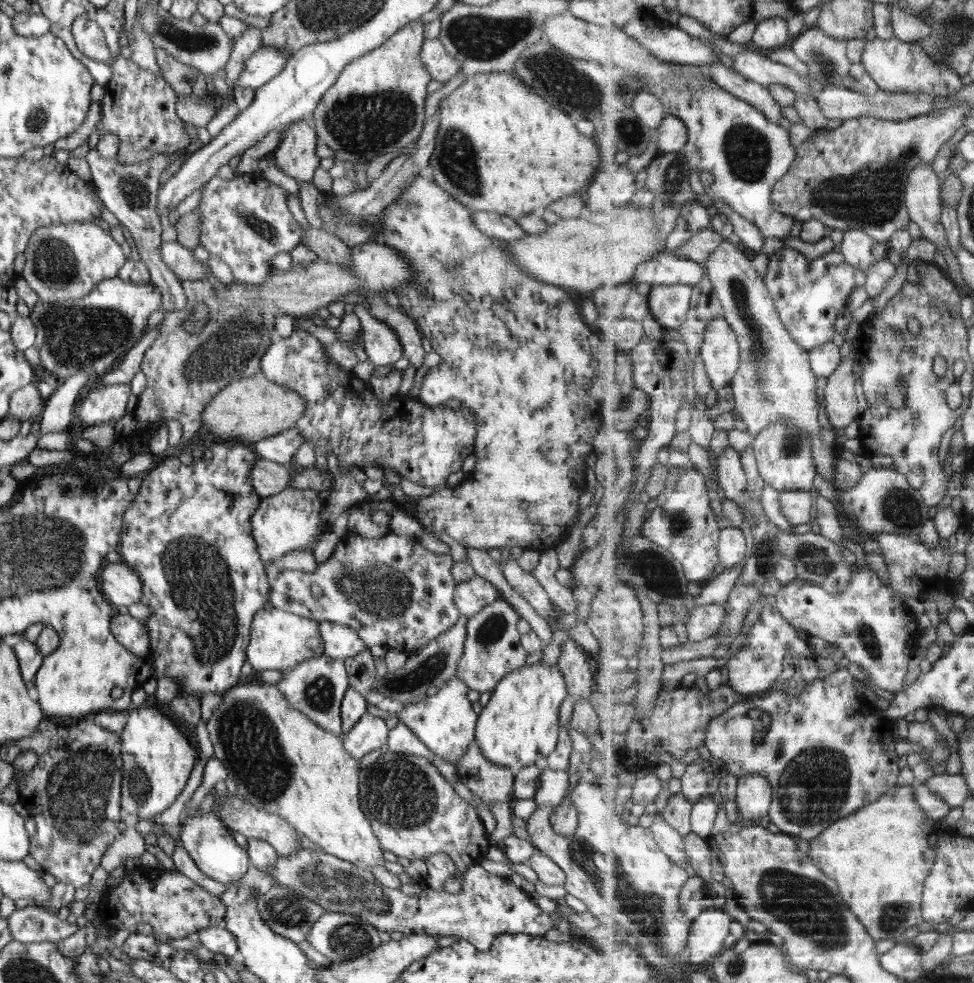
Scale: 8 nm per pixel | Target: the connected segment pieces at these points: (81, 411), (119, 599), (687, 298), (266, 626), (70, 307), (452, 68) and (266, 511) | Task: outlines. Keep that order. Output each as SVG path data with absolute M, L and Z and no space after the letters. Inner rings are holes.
M124 383L100 386L89 391L86 397L80 399L80 407L78 408L79 427L98 426L106 420L119 421L125 415L126 403L130 394L130 385Z
M123 562L106 564L99 574L100 588L112 606L129 607L142 598L142 581Z
M655 284L647 289L651 310L666 328L681 332L692 311L695 290L691 284Z
M267 606L257 612L250 626L250 644L245 655L251 667L258 673L263 670L280 672L295 667L296 664L324 655L322 637L318 621L308 617L291 614L291 612Z
M119 277L104 279L88 295L65 302L46 302L38 299L29 313L30 320L36 327L35 346L40 353L42 370L53 373L60 381L65 381L79 372L88 372L88 376L102 375L113 369L119 359L139 341L147 326L150 314L161 304L161 292L152 282L140 285L122 281Z
M424 39L420 58L432 80L440 83L448 82L461 70L460 64L454 60L439 39Z
M292 486L282 489L272 496L261 497L260 504L251 518L251 529L254 532L258 554L264 568L268 568L278 558L286 556L288 552L294 552L296 549L312 549L312 554L314 554L314 547L324 534L324 522L321 520L321 506L324 504L325 501L318 497L318 490L299 489Z

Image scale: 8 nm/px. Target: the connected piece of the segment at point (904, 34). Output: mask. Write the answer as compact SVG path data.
M889 2L893 8L893 21L897 37L907 41L917 41L933 33L928 21L922 20L910 8L904 8L900 2Z

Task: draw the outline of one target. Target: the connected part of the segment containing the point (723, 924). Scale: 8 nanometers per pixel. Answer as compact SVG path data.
M709 908L693 921L690 962L709 965L728 948L726 940L735 920L730 912L722 910Z

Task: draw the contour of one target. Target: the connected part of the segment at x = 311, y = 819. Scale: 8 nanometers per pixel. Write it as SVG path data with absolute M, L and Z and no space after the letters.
M257 676L248 682L239 682L237 686L229 689L222 695L222 703L218 709L213 710L213 713L208 720L207 730L209 738L214 748L214 755L222 762L228 770L229 778L233 778L236 782L237 794L246 802L253 804L256 808L262 809L266 812L278 815L283 818L294 830L300 835L306 836L308 840L312 841L316 846L322 848L324 852L337 856L339 859L350 861L352 864L363 866L365 868L372 868L374 866L383 865L385 860L382 855L382 849L379 841L372 832L370 821L366 818L365 812L360 806L360 791L359 791L359 761L352 758L344 748L340 736L336 736L333 732L320 728L314 724L305 714L299 712L297 709L292 709L288 705L288 701L284 699L284 695L278 691L274 684L268 684L261 681Z

